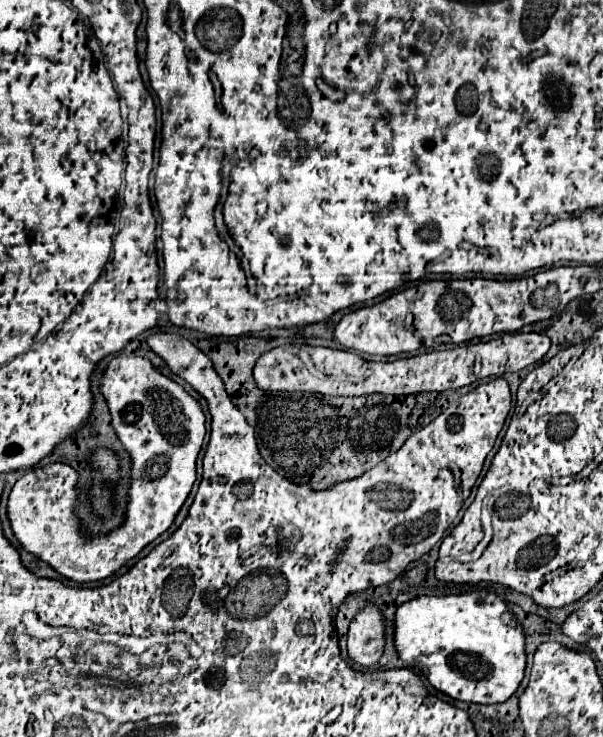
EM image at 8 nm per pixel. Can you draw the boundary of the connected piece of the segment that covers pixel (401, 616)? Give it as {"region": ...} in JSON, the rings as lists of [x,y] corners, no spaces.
{"region":[[[491,592],[417,596],[395,610],[395,650],[409,666],[419,666],[429,684],[463,702],[505,702],[525,674],[525,636],[505,600]]]}

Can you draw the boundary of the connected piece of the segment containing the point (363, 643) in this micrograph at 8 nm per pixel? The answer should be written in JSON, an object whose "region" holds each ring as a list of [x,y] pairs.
{"region":[[[375,606],[363,608],[349,626],[349,658],[363,666],[375,666],[379,664],[379,658],[383,654],[385,646],[385,634],[383,634],[383,616]]]}

